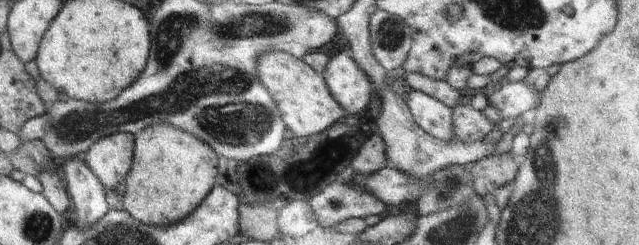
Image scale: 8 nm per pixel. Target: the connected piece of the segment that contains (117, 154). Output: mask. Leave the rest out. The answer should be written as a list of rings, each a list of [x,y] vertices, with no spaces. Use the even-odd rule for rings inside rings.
[[[114,133],[99,141],[85,152],[85,163],[92,169],[104,188],[117,189],[131,169],[135,135]]]

